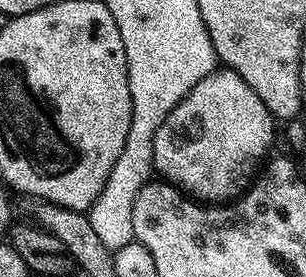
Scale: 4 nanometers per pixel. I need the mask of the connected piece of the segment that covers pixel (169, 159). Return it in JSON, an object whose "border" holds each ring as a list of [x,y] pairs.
{"border":[[[216,68],[181,100],[181,104],[177,104],[177,108],[173,108],[173,112],[169,112],[169,116],[165,116],[165,124],[157,128],[153,144],[154,173],[200,204],[234,203],[250,187],[261,163],[268,157],[267,149],[275,138],[275,126],[276,119],[272,118],[269,108],[261,104],[261,96],[257,96],[235,70]]]}

